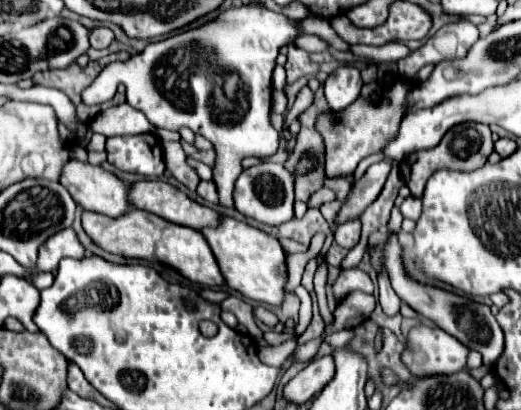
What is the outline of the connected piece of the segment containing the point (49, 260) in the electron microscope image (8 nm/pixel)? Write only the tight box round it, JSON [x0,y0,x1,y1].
[37,228,83,274]

